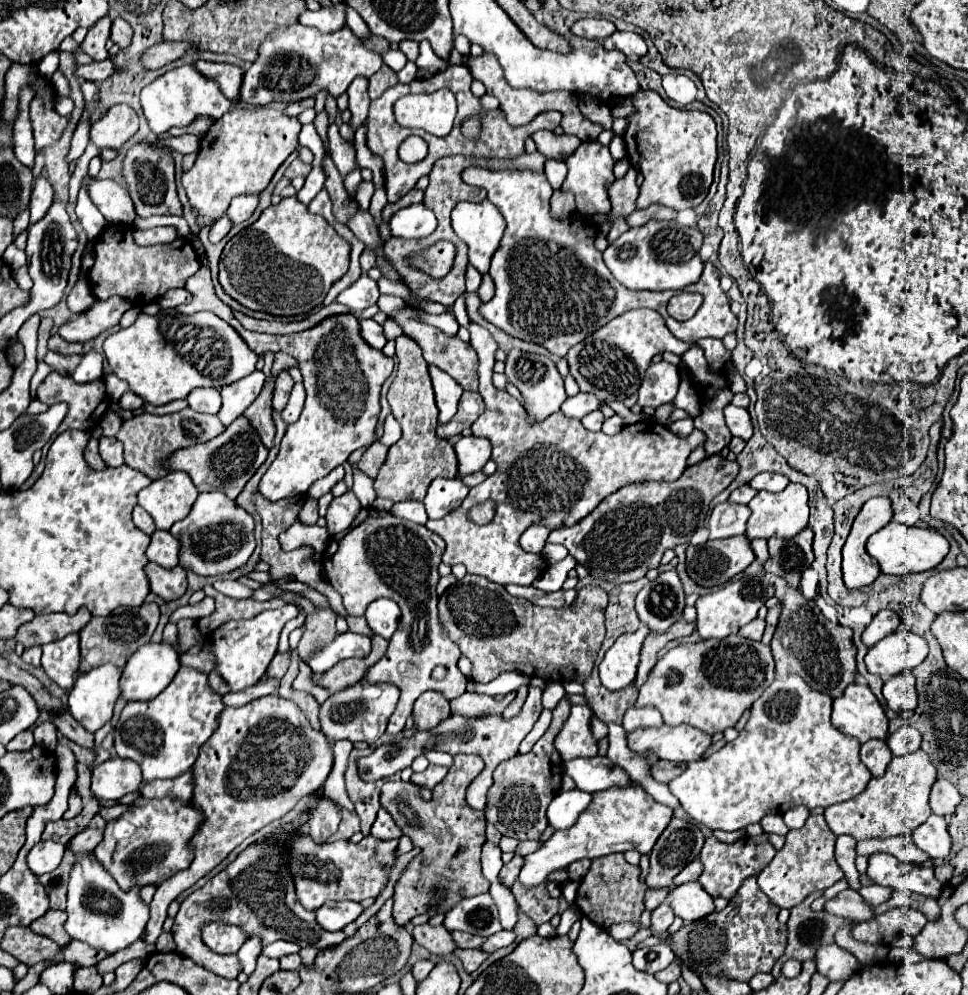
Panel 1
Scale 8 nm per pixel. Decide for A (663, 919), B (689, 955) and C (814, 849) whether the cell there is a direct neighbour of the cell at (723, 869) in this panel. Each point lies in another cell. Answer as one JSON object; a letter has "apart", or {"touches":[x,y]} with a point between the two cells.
{"A":"apart","B":{"touches":[740,886]},"C":{"touches":[767,864]}}

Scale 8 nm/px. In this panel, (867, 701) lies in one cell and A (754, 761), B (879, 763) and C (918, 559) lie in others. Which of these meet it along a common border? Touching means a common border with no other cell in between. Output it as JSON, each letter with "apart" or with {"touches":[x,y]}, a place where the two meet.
{"A":{"touches":[838,728]},"B":{"touches":[874,738]},"C":"apart"}

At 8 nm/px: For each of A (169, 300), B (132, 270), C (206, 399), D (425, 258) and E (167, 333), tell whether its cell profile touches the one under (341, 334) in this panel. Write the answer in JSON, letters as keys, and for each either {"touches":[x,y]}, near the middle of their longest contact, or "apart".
{"A":{"touches":[189,300]},"B":{"touches":[190,276]},"C":"apart","D":"apart","E":{"touches":[222,320]}}

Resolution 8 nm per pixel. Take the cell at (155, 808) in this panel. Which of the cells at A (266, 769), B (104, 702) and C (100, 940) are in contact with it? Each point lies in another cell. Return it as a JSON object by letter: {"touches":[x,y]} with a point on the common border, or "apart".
{"A":{"touches":[189,843]},"B":"apart","C":{"touches":[114,879]}}

